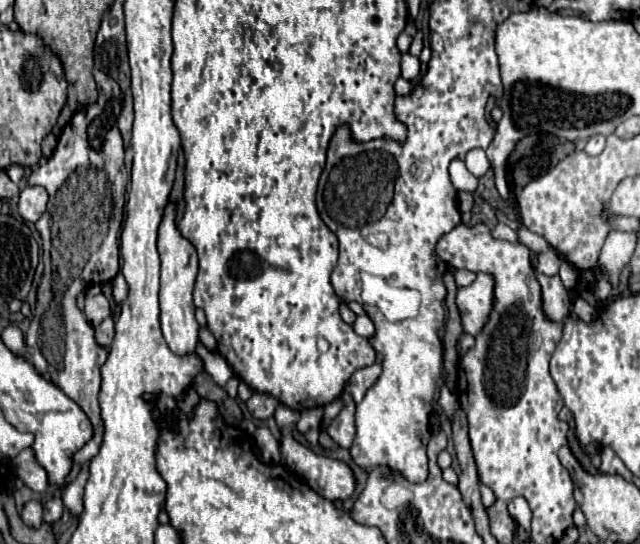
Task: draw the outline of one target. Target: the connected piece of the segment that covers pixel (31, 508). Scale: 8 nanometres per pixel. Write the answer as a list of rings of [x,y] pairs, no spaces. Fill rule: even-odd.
[[[39,501],[25,503],[25,507],[21,511],[21,519],[29,527],[39,527],[43,523],[43,507],[41,507],[41,503]]]

